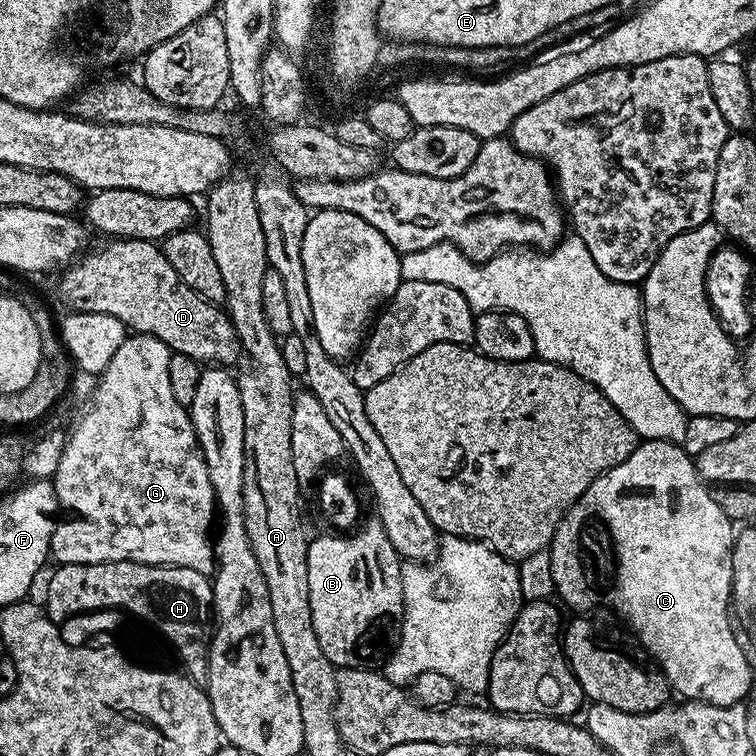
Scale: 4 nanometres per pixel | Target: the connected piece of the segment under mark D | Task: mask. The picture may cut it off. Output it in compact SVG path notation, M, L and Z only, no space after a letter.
M112 238L104 243L108 244L94 249L93 252L85 251L79 259L59 273L60 296L69 304L67 307L71 311L110 314L110 318L118 318L118 322L122 322L125 329L158 338L173 352L186 354L186 358L208 366L232 366L241 359L240 342L236 339L227 311L190 290L190 286L186 286L186 282L178 278L178 270L174 270L174 266L166 262L166 254L159 243L119 238Z

